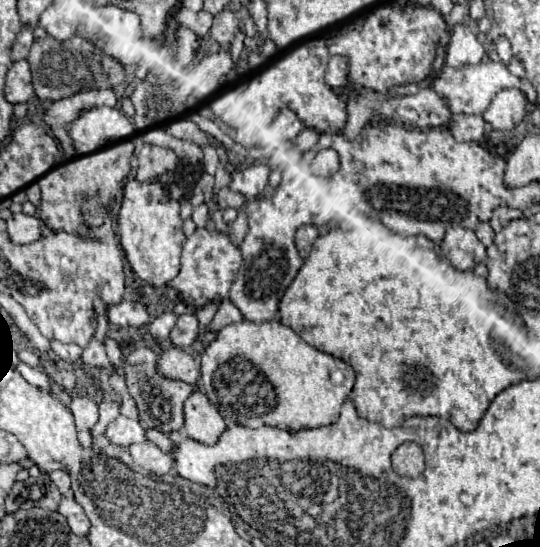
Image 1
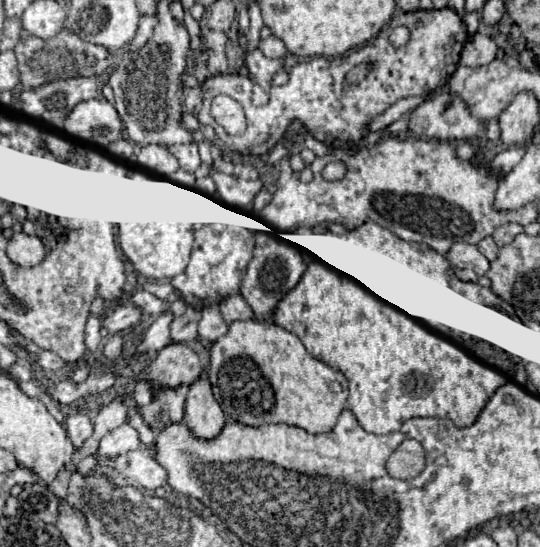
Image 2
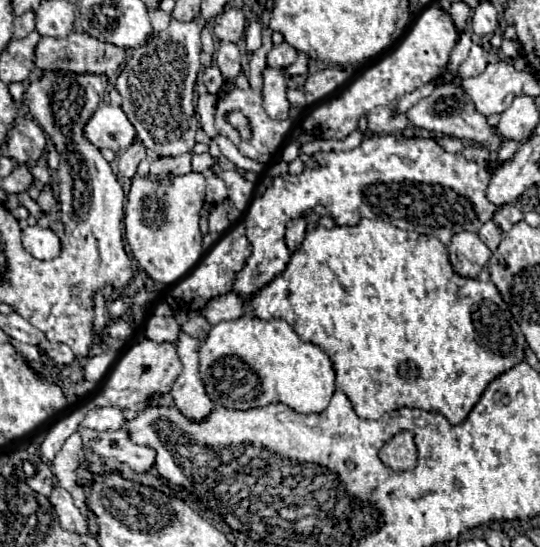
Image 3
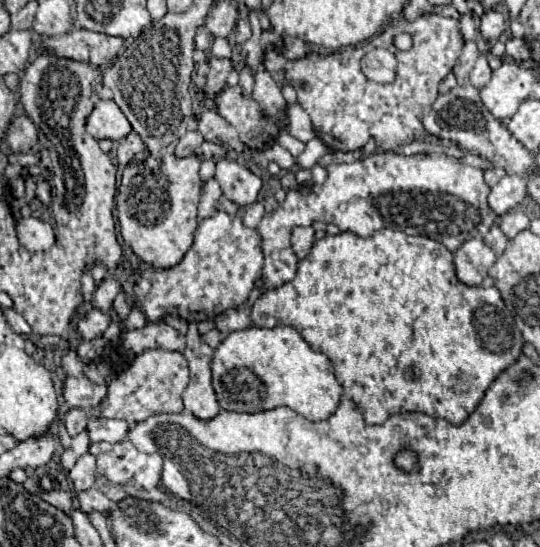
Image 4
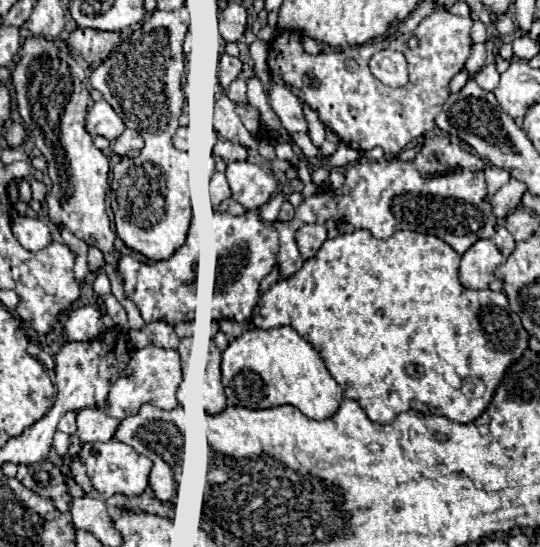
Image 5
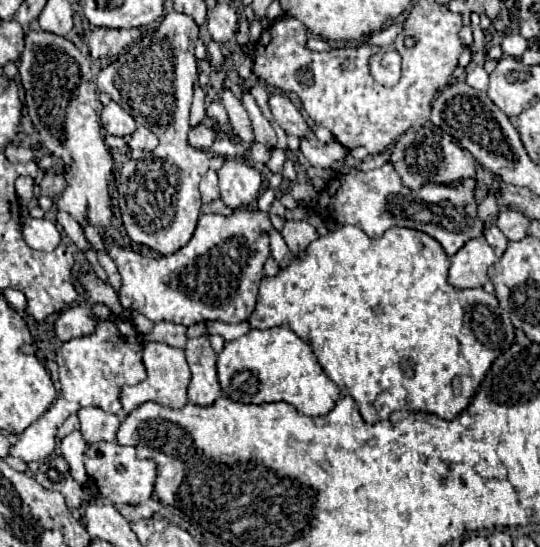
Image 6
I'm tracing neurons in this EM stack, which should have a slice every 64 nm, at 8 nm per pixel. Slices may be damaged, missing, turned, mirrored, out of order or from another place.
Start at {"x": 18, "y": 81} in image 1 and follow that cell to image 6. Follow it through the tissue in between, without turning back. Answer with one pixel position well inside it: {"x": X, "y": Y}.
{"x": 6, "y": 44}

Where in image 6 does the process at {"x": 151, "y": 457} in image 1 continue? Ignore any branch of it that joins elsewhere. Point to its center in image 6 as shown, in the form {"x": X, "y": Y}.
{"x": 122, "y": 479}

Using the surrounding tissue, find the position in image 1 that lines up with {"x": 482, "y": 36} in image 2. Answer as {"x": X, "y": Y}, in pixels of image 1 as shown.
{"x": 467, "y": 35}

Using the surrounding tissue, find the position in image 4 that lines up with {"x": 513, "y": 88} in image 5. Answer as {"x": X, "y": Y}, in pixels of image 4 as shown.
{"x": 504, "y": 87}

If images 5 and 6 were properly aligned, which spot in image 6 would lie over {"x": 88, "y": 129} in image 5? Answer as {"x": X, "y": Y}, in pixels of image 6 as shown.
{"x": 96, "y": 130}

